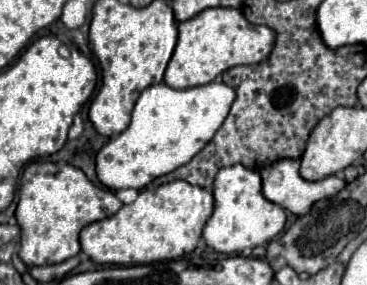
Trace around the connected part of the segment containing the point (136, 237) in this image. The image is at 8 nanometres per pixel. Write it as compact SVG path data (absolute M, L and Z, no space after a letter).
M173 180L157 190L141 190L133 204L125 204L115 216L93 222L81 232L81 250L97 264L151 264L175 260L197 248L205 222L213 214L213 194L191 186L185 180Z

